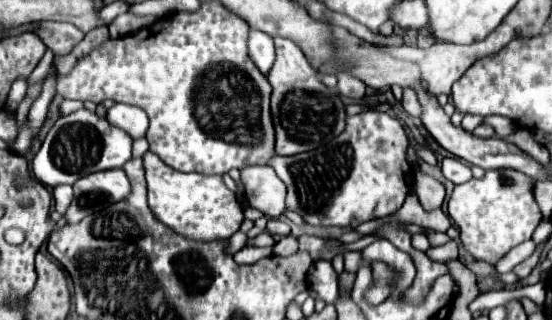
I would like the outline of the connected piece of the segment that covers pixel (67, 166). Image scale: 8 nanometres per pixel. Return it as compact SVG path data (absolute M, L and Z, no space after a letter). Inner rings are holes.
M78 109L66 117L60 117L54 123L54 127L46 133L40 151L34 155L32 173L40 183L50 187L60 183L72 185L84 175L122 167L130 157L132 139L122 129L116 129L104 117L98 117L94 111Z

